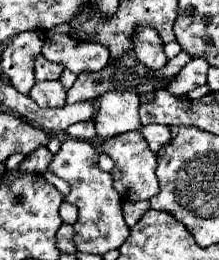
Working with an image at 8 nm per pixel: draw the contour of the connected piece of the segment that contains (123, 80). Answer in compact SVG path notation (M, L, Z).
M179 52L173 60L169 60L159 72L149 72L143 68L143 64L135 58L135 54L125 54L121 60L117 62L109 62L101 72L93 72L93 74L79 74L75 84L67 90L67 104L79 102L79 100L97 100L99 96L103 96L105 92L135 92L135 94L147 94L147 92L155 92L159 88L167 88L167 84L171 82L173 74L177 74L187 62L191 60L191 56L187 56L187 52Z

